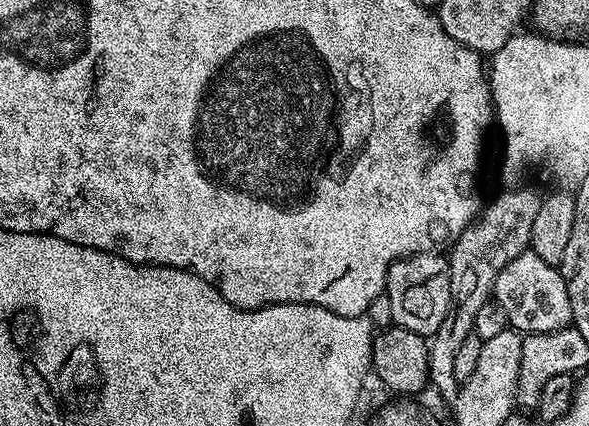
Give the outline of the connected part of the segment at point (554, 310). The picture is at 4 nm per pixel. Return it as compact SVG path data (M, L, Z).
M532 251L520 253L507 263L507 267L503 267L503 271L499 271L491 297L499 303L499 307L503 307L509 325L522 335L568 329L573 319L567 283L560 268L539 259L539 255Z

